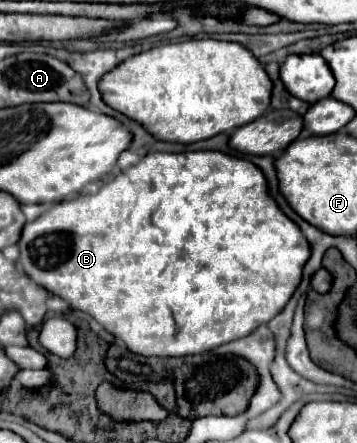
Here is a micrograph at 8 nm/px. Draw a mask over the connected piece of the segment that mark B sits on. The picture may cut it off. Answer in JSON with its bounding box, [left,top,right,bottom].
[19,151,311,357]

